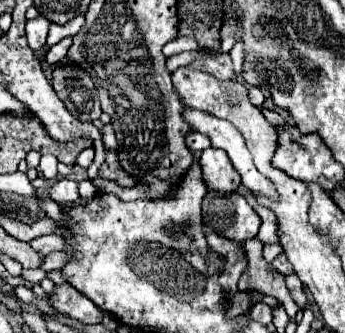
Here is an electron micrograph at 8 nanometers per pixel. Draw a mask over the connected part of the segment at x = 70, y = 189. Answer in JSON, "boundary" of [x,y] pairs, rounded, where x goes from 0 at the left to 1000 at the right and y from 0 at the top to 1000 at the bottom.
{"boundary":[[[165,538],[142,568],[142,592],[171,616],[206,616],[229,598],[223,550],[206,538]]]}

